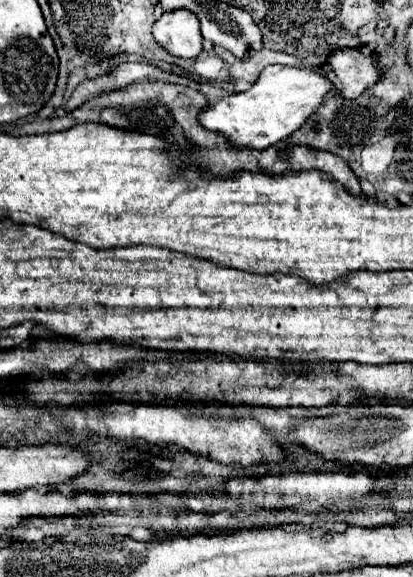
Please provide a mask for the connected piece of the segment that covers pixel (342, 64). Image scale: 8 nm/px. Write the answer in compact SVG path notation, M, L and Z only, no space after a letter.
M337 49L331 53L329 65L333 67L335 79L343 85L341 95L347 99L361 97L361 93L383 75L375 57L365 55L361 49Z

